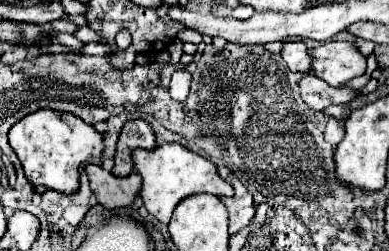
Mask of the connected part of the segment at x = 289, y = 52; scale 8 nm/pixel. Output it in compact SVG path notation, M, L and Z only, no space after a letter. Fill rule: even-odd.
M303 41L283 43L281 57L285 59L285 63L291 71L301 71L301 73L309 71L309 53L307 53L307 47Z

